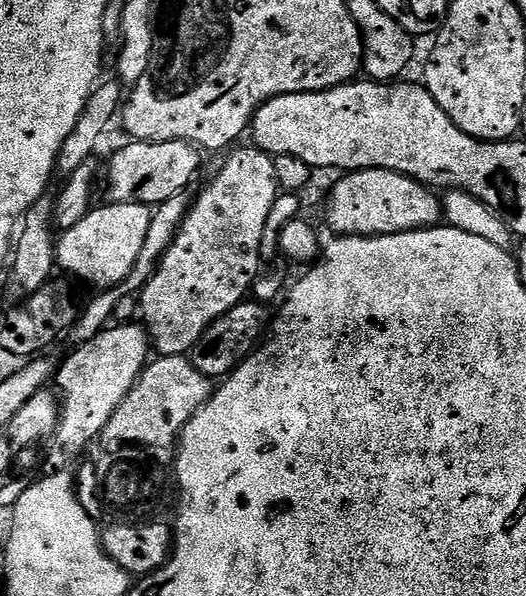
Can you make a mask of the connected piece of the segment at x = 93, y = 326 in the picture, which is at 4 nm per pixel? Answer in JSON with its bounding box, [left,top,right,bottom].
[68,191,192,344]

